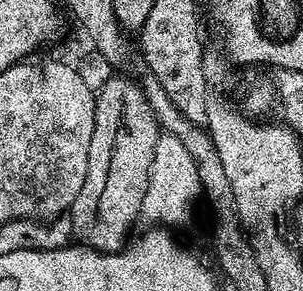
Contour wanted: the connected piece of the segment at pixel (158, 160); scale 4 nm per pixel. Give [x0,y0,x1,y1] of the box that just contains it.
[140,133,202,228]

